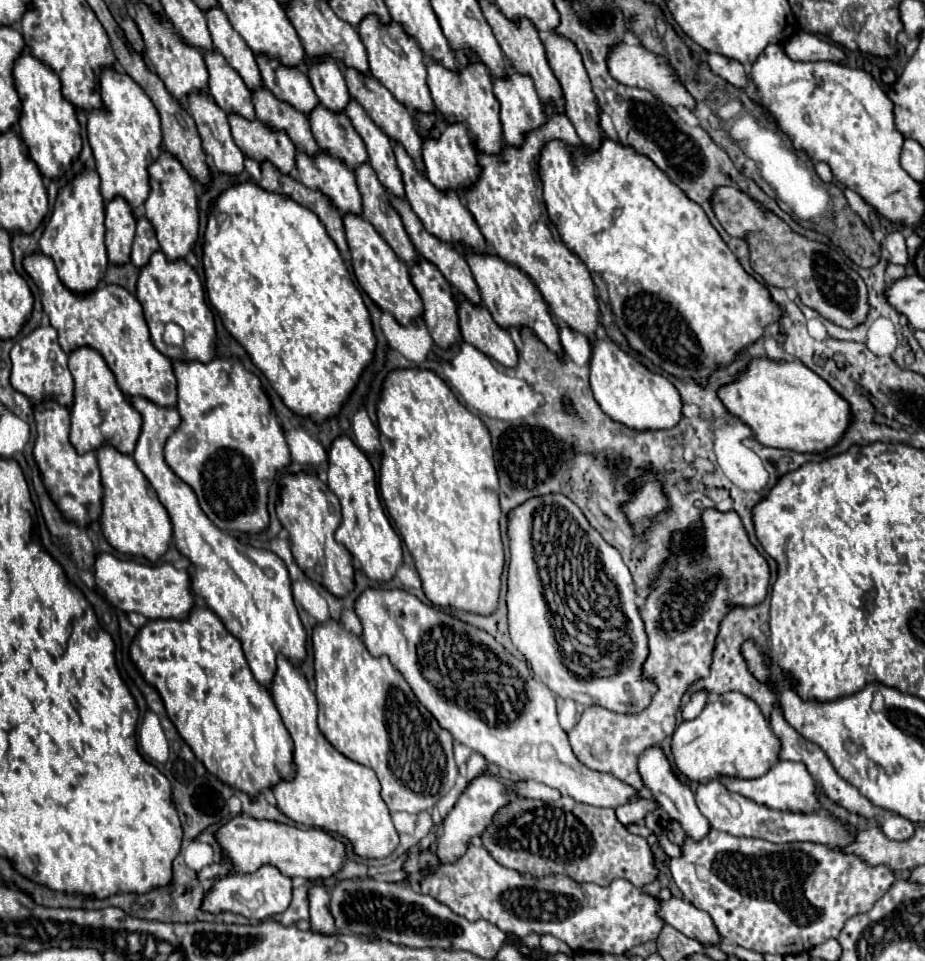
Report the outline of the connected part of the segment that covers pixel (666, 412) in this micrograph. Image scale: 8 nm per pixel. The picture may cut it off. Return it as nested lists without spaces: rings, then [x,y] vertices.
[[[610,338],[594,340],[590,384],[604,414],[632,430],[670,430],[682,418],[682,400],[672,382],[646,370],[640,362],[622,352]]]

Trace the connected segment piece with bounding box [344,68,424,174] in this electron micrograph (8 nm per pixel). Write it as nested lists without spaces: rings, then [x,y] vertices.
[[[348,68],[348,72],[344,72],[348,90],[352,94],[352,98],[366,110],[366,114],[372,118],[372,122],[396,144],[404,146],[404,150],[408,152],[408,156],[414,160],[416,168],[420,174],[424,174],[424,162],[422,162],[422,138],[416,132],[414,120],[410,116],[410,112],[396,100],[392,100],[392,94],[372,76],[360,76],[360,72],[352,72],[352,68]]]

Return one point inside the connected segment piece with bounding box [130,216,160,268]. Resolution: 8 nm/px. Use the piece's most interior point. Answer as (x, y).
(145, 242)

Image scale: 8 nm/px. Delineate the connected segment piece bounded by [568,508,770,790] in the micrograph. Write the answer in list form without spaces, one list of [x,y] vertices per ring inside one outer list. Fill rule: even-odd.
[[[706,508],[700,516],[700,532],[674,532],[670,544],[670,556],[662,562],[658,578],[652,582],[652,594],[648,594],[644,606],[640,608],[640,616],[644,620],[646,636],[648,636],[648,658],[642,666],[642,674],[656,684],[656,694],[650,704],[638,714],[618,714],[600,706],[590,706],[582,712],[580,722],[568,732],[568,740],[574,756],[590,770],[608,772],[634,788],[642,788],[642,778],[638,774],[638,756],[650,748],[658,746],[666,736],[672,736],[676,728],[676,712],[680,708],[682,696],[694,686],[694,682],[706,678],[710,674],[712,654],[716,650],[716,636],[720,630],[722,618],[736,606],[752,608],[758,606],[766,594],[770,584],[770,566],[760,552],[752,546],[748,532],[738,516],[738,512],[720,512],[716,508]],[[702,540],[702,546],[688,548],[688,542]]]

